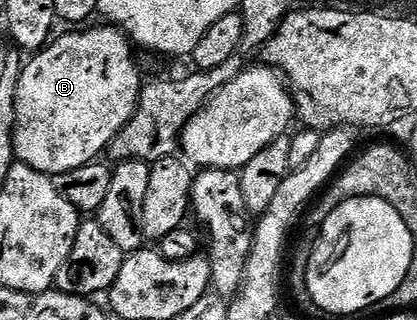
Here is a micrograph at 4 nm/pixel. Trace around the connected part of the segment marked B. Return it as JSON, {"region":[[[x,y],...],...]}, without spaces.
{"region":[[[103,25],[72,29],[61,39],[53,38],[20,68],[16,98],[16,158],[30,169],[44,175],[61,175],[70,169],[99,160],[108,150],[114,136],[128,124],[140,103],[140,67],[132,56],[134,44],[119,27]]]}

